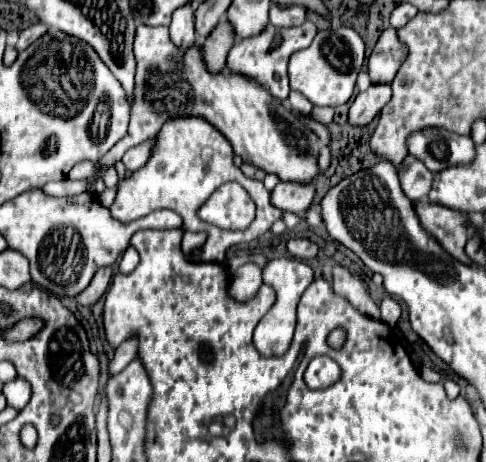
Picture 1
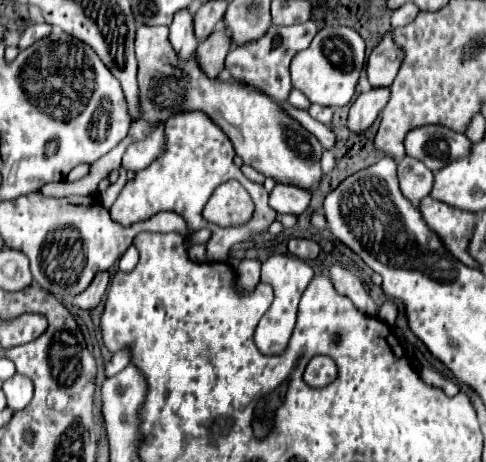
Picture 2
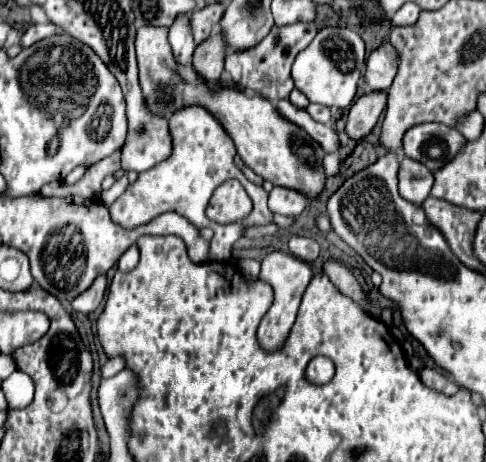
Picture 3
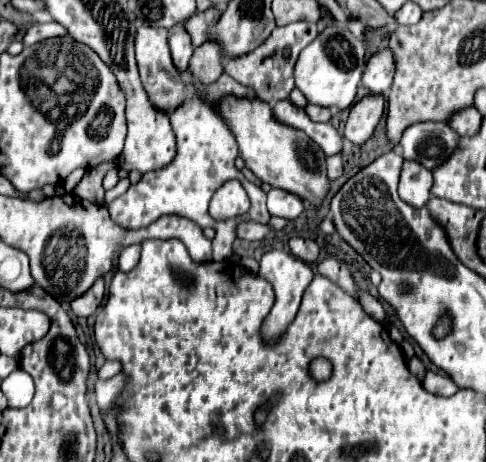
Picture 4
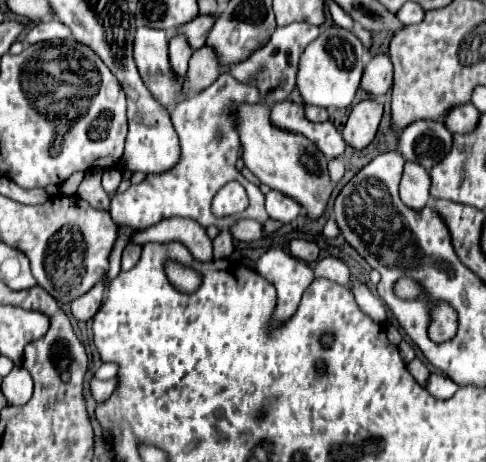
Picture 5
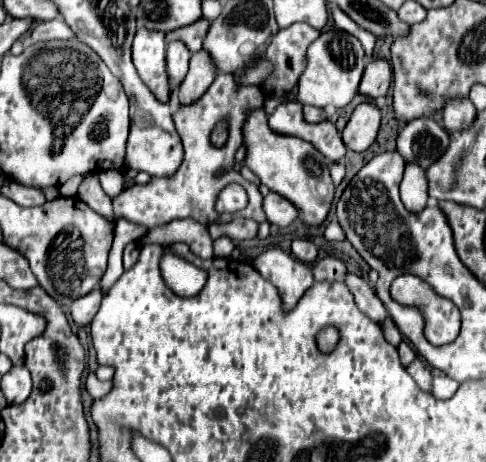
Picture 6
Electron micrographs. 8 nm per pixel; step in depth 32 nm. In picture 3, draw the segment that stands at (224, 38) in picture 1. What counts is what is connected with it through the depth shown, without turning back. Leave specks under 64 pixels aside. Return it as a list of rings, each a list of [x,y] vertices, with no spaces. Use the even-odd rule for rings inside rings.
[[[214,34],[208,40],[204,40],[200,46],[196,46],[192,66],[202,76],[202,80],[214,84],[220,80],[224,72],[224,56],[226,56],[224,40],[222,36]]]

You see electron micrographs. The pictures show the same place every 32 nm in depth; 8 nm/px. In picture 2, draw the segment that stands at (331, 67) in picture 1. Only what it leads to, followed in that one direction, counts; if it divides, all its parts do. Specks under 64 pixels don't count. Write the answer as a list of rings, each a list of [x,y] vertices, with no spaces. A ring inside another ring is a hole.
[[[328,26],[314,36],[312,44],[306,50],[294,56],[290,66],[292,86],[300,90],[312,104],[330,108],[346,106],[356,92],[364,62],[364,40],[360,38],[360,34],[348,26]]]

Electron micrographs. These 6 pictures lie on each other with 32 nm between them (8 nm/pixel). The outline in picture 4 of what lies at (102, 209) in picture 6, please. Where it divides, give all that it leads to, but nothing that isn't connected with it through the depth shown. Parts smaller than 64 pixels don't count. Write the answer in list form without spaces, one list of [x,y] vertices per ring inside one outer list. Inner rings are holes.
[[[104,162],[104,164],[100,164],[100,166],[94,166],[94,168],[86,170],[86,174],[84,174],[84,178],[80,180],[80,184],[76,186],[74,194],[80,196],[80,198],[84,198],[84,200],[88,200],[88,202],[104,204],[104,206],[106,206],[106,202],[104,202],[102,178],[104,178],[104,174],[106,174],[108,170],[112,170],[112,168],[118,168],[118,164],[116,164],[116,162]]]

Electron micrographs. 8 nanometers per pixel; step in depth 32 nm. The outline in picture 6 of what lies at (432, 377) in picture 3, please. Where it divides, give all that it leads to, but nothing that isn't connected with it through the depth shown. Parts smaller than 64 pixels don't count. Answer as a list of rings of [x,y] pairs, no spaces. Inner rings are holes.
[[[436,376],[432,384],[432,394],[436,398],[450,398],[458,390],[458,382],[448,376]]]

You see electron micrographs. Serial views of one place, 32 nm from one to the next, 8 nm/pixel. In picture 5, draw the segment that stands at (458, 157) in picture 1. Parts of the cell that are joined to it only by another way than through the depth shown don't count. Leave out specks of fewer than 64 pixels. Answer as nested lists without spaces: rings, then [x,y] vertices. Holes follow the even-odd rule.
[[[416,120],[402,130],[398,148],[404,160],[416,162],[430,170],[438,164],[452,146],[452,132],[438,120]]]

